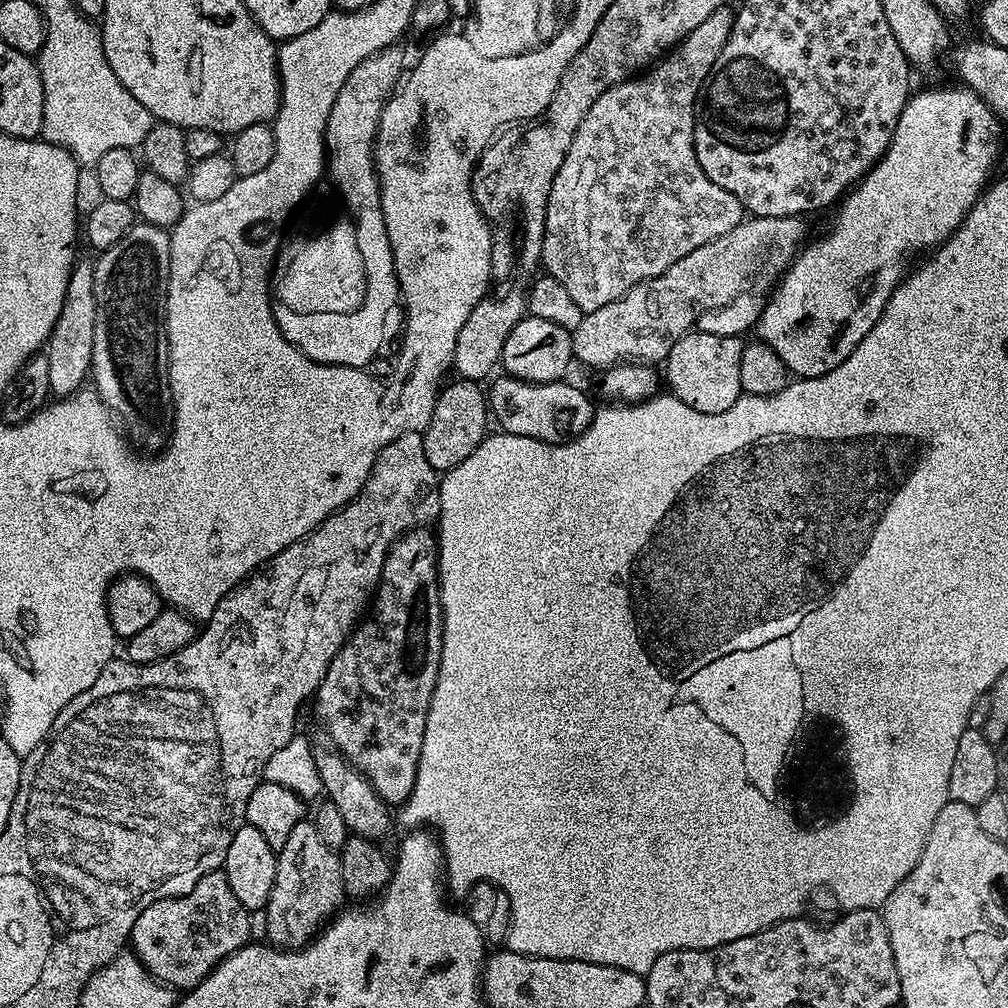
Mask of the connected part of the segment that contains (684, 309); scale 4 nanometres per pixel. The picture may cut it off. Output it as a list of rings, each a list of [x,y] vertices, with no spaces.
[[[752,216],[746,218],[738,226],[734,226],[734,230],[730,230],[730,234],[722,234],[722,238],[714,238],[714,242],[706,242],[706,246],[698,246],[698,250],[690,250],[690,254],[686,254],[686,258],[678,258],[678,262],[674,262],[662,274],[658,274],[652,280],[644,280],[638,286],[634,286],[625,296],[618,298],[614,302],[606,302],[606,306],[600,307],[593,312],[585,312],[582,322],[576,328],[571,329],[572,333],[572,355],[577,361],[580,360],[588,368],[600,368],[599,370],[607,370],[614,364],[624,362],[663,362],[667,360],[670,350],[674,346],[674,342],[678,342],[678,338],[682,338],[687,332],[693,331],[693,324],[702,312],[710,312],[712,310],[718,312],[720,310],[726,312],[726,320],[721,328],[729,335],[743,335],[744,331],[751,331],[767,304],[770,293],[776,287],[781,276],[788,271],[791,263],[796,258],[797,252],[800,251],[805,243],[804,236],[805,221],[798,216],[783,216],[782,218],[766,218],[765,216]]]

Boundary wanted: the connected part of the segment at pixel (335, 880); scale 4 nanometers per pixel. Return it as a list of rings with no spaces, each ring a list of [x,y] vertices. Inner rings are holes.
[[[302,822],[294,826],[290,838],[286,838],[286,846],[276,853],[274,890],[270,890],[268,904],[262,910],[267,939],[285,950],[304,947],[336,915],[341,907],[340,899],[345,896],[337,849],[326,846],[326,842],[318,838],[315,823]]]

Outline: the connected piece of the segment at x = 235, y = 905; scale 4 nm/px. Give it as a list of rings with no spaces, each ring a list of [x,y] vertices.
[[[223,870],[204,873],[194,890],[184,896],[154,900],[138,914],[130,937],[130,948],[146,971],[173,990],[187,990],[201,984],[230,954],[249,943],[250,913],[234,898]]]

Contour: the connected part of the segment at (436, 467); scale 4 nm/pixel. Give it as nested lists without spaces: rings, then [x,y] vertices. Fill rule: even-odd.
[[[453,379],[453,384],[445,383],[441,387],[434,406],[434,414],[430,414],[430,422],[424,427],[424,449],[426,462],[433,473],[449,472],[458,462],[466,462],[474,450],[489,435],[490,409],[485,389],[477,381]]]

